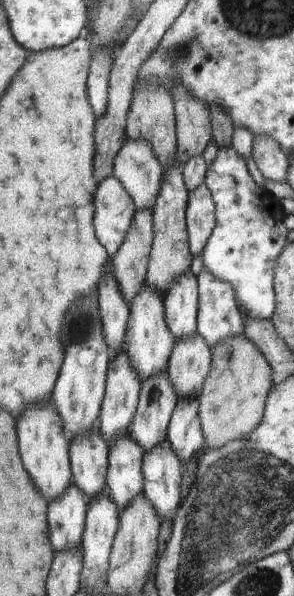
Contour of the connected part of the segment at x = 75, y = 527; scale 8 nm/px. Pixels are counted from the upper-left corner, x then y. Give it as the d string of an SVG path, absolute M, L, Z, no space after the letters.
M74 485L66 494L52 499L48 528L52 528L52 546L56 553L65 551L65 548L81 548L88 503L87 496Z

